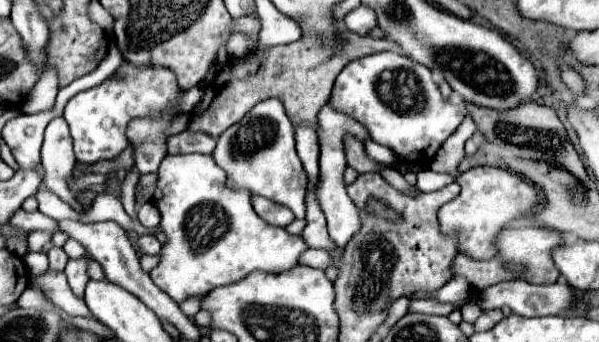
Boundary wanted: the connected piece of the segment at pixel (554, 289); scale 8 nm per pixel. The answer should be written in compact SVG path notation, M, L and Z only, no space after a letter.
M512 280L512 282L500 282L496 286L490 286L484 294L476 294L472 298L482 310L486 308L502 308L508 306L512 310L512 314L518 316L526 316L526 318L534 318L534 316L556 316L556 314L564 314L568 308L574 306L574 294L570 290L568 284L546 284L546 286L534 286L528 282L520 282L520 280Z

